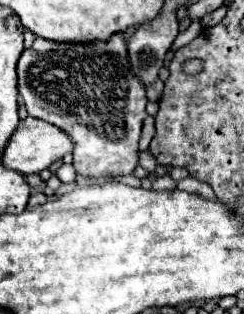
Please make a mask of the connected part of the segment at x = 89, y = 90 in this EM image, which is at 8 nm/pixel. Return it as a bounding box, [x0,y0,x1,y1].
[17,33,147,177]

